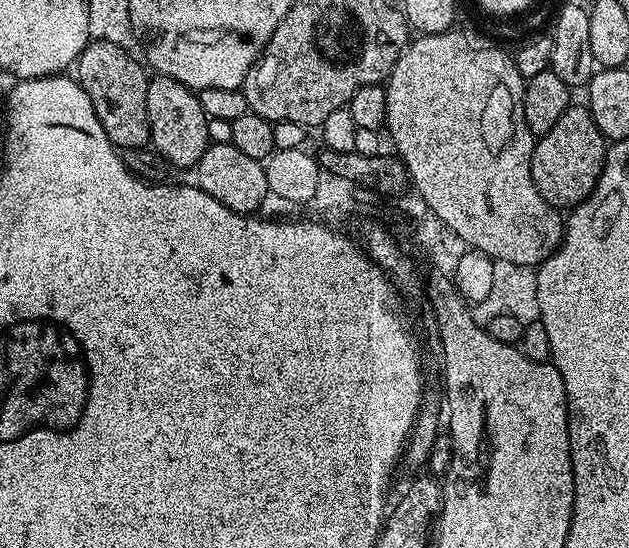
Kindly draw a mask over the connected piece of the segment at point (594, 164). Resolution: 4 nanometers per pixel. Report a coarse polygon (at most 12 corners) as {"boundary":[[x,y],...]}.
{"boundary":[[584,104],[536,138],[531,175],[558,211],[586,201],[607,138]]}

